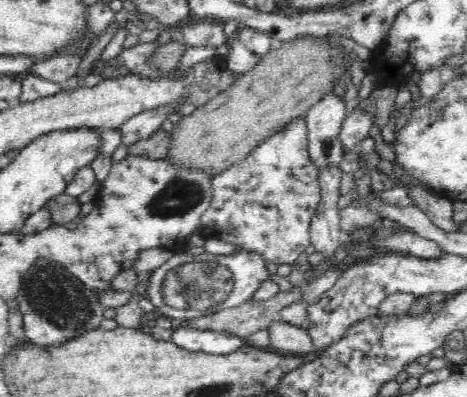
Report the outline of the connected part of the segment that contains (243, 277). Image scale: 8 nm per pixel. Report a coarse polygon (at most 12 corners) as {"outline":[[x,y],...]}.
{"outline":[[174,252],[146,298],[185,323],[240,307],[271,275],[258,253]]}

